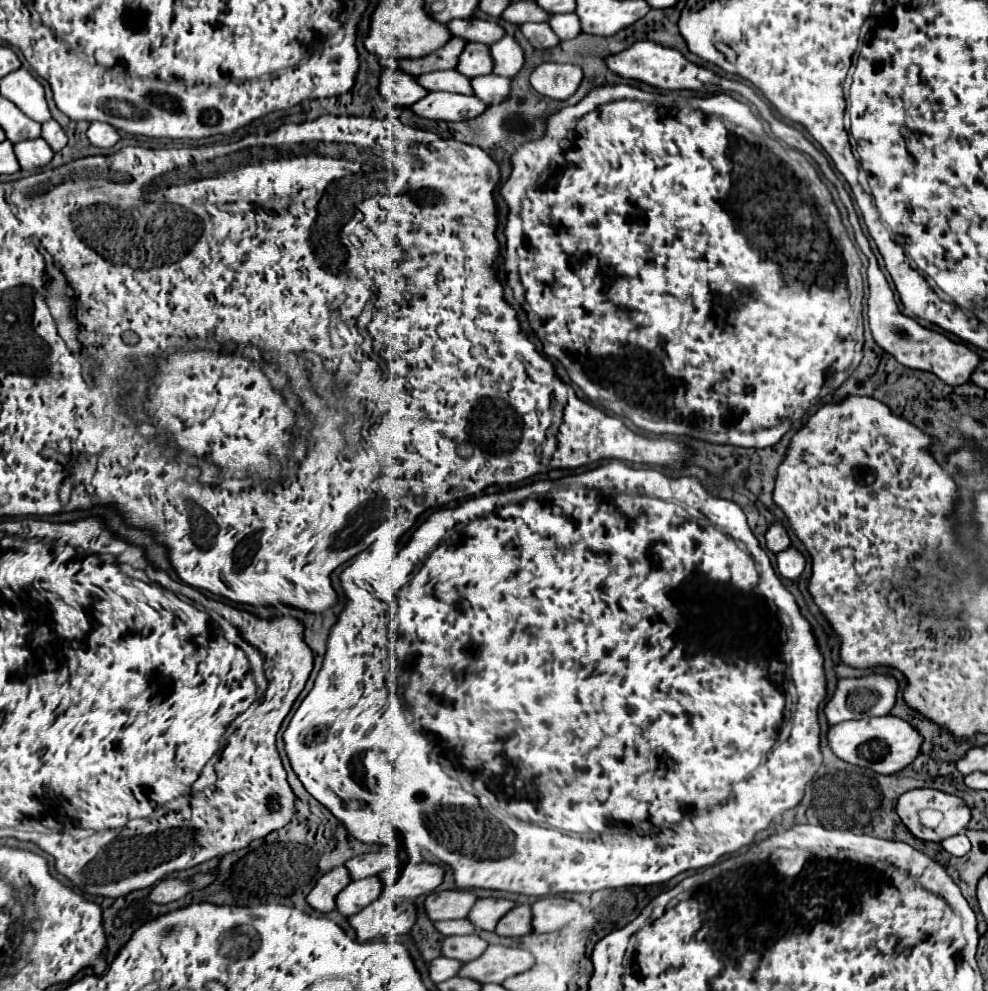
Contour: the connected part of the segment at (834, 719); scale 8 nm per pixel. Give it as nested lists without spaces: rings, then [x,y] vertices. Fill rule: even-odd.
[[[868,673],[864,677],[846,677],[838,679],[836,691],[832,699],[826,703],[824,713],[830,725],[838,725],[848,719],[864,719],[864,717],[882,717],[888,715],[896,703],[896,693],[898,693],[898,681],[892,675],[882,675],[882,673]]]

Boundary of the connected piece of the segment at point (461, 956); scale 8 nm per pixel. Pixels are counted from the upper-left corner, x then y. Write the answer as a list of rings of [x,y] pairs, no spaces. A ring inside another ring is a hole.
[[[476,933],[446,937],[442,943],[442,955],[466,963],[472,959],[478,959],[478,955],[482,955],[482,951],[486,951],[486,947],[488,947],[488,943]]]

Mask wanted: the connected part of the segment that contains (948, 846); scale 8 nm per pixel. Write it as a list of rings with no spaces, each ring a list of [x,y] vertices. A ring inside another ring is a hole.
[[[958,833],[958,835],[950,837],[950,839],[944,839],[944,841],[942,841],[942,847],[944,847],[948,853],[952,853],[952,855],[962,857],[962,855],[966,855],[966,853],[970,851],[970,839],[968,839],[964,833]]]

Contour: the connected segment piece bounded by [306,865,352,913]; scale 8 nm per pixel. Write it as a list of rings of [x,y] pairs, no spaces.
[[[342,865],[342,867],[336,867],[332,871],[328,871],[326,875],[322,875],[322,879],[318,879],[316,887],[308,893],[306,901],[316,909],[316,911],[322,911],[322,913],[330,913],[336,909],[336,895],[350,883],[350,873],[348,869]]]

